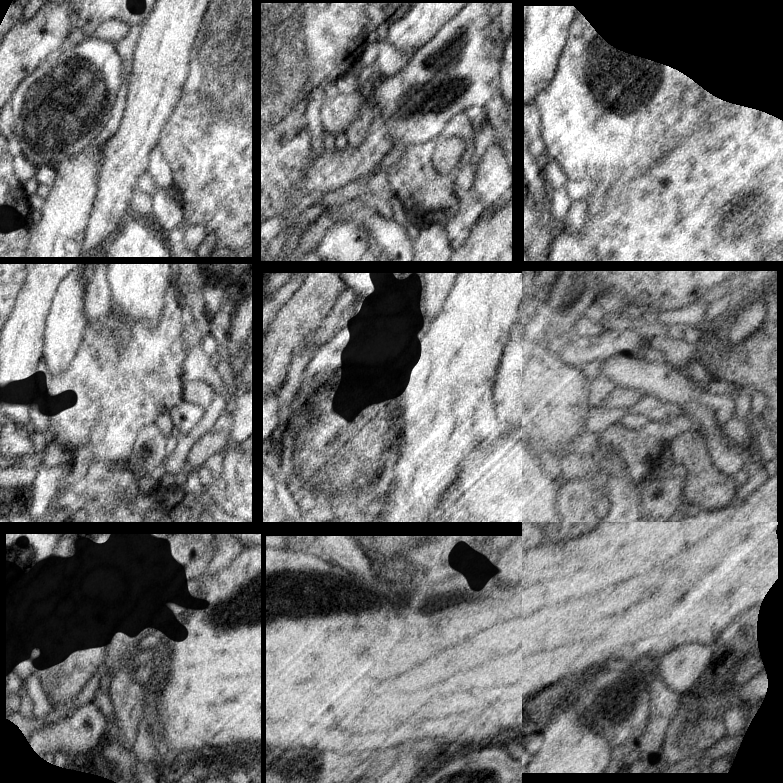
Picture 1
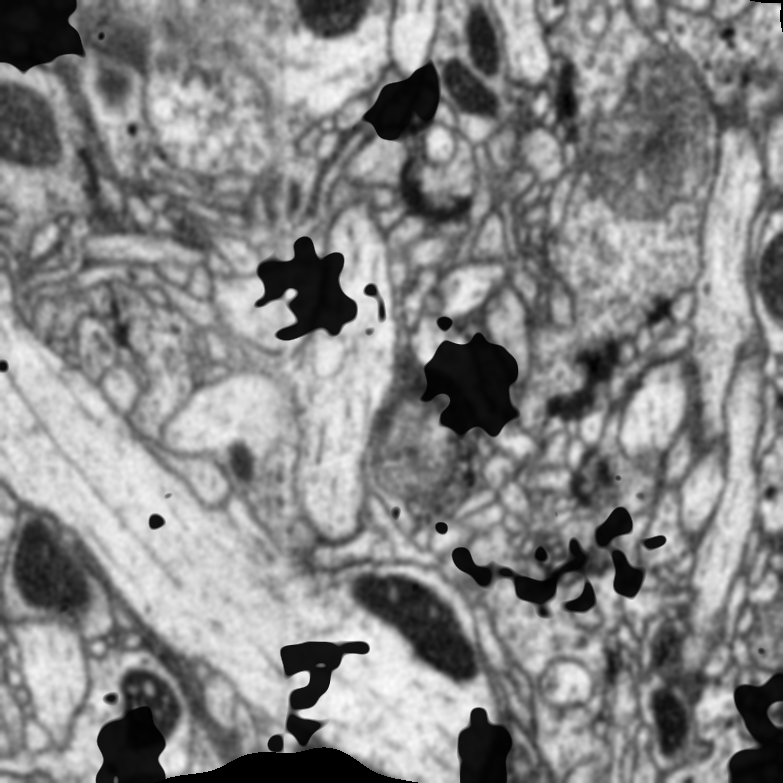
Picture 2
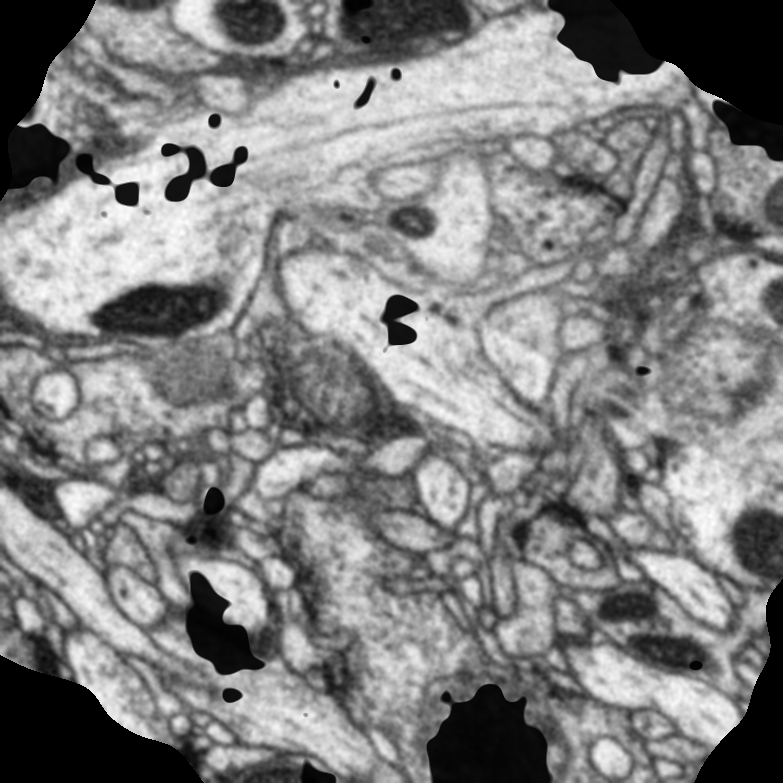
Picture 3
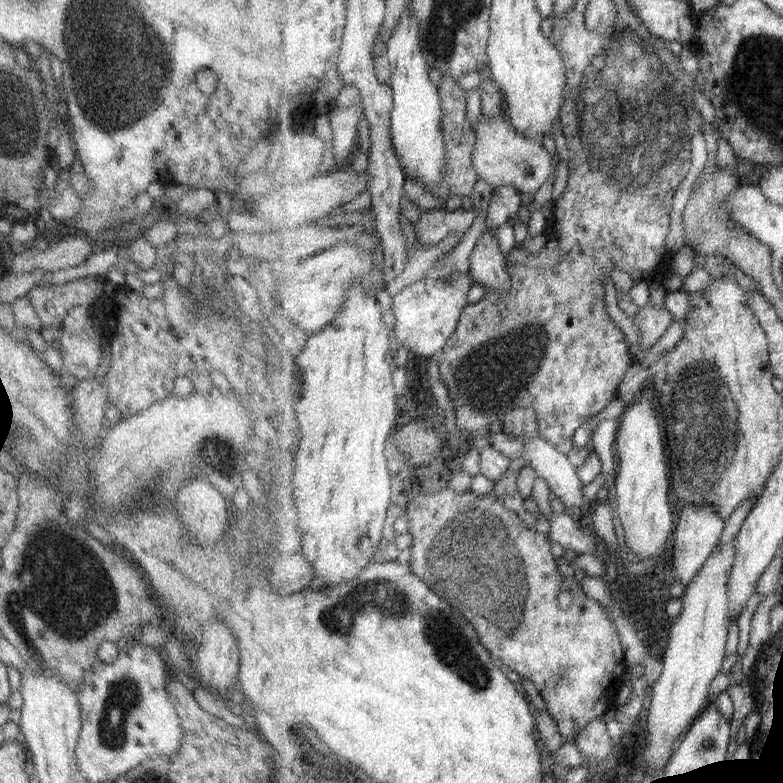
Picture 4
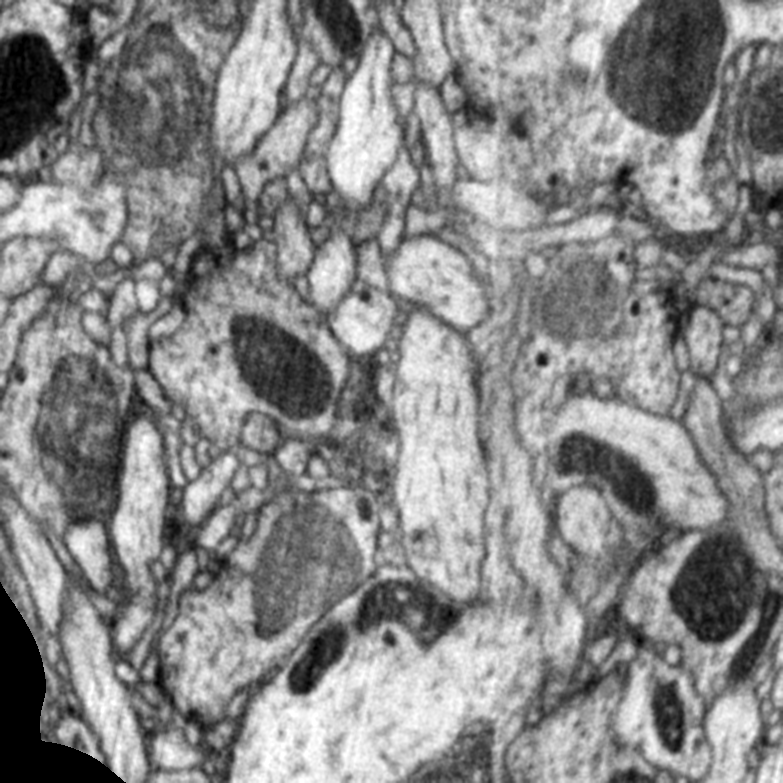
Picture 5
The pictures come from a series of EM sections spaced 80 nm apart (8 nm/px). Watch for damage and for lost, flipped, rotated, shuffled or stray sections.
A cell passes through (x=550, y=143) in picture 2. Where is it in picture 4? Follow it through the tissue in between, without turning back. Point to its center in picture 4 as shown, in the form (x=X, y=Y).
(x=502, y=155)

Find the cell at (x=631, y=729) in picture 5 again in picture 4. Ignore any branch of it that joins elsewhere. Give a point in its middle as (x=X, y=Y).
(x=125, y=716)

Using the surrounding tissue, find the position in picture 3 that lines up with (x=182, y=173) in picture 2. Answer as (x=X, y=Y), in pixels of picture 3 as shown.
(x=686, y=320)

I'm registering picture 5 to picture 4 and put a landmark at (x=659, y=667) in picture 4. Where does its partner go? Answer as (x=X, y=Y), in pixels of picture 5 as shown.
(x=123, y=667)

